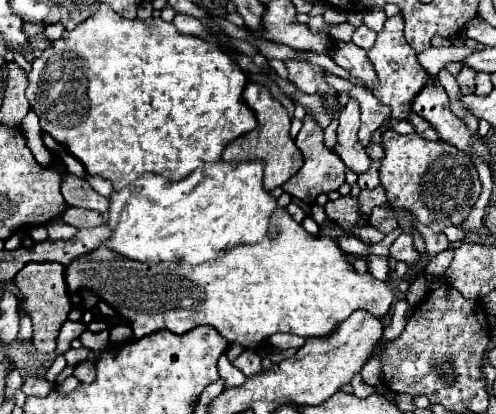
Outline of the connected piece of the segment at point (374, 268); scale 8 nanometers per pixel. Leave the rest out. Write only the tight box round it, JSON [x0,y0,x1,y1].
[367,256,389,280]

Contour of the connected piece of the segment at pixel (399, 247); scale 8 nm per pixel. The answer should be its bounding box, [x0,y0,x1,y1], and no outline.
[389,234,419,264]

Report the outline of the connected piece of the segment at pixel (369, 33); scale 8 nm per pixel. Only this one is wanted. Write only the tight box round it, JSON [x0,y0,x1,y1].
[351,24,375,50]

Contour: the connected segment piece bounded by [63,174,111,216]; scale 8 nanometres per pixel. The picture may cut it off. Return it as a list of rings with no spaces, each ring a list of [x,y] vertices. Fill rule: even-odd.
[[[67,174],[67,182],[63,182],[63,198],[67,198],[69,206],[91,208],[91,210],[97,210],[103,216],[107,216],[109,204],[111,204],[109,198],[97,194],[87,180],[75,178],[71,174]]]

